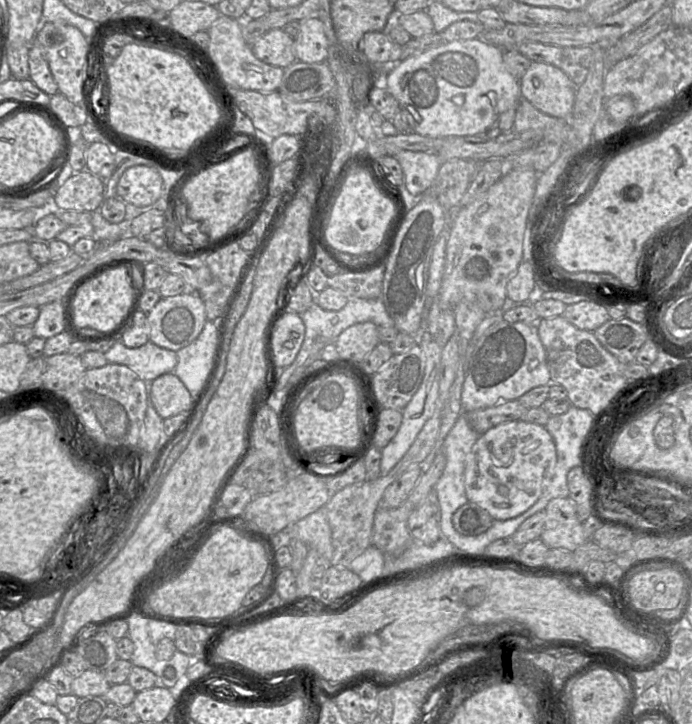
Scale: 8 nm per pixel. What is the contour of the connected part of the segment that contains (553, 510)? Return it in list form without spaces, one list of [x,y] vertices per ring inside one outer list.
[[[569,498],[552,499],[545,508],[545,523],[539,539],[549,549],[571,552],[584,545],[588,538],[576,513],[575,503]]]

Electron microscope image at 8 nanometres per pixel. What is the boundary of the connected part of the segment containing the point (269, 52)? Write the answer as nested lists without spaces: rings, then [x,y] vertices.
[[[270,29],[251,48],[259,60],[285,69],[297,61],[294,41],[283,29]]]

